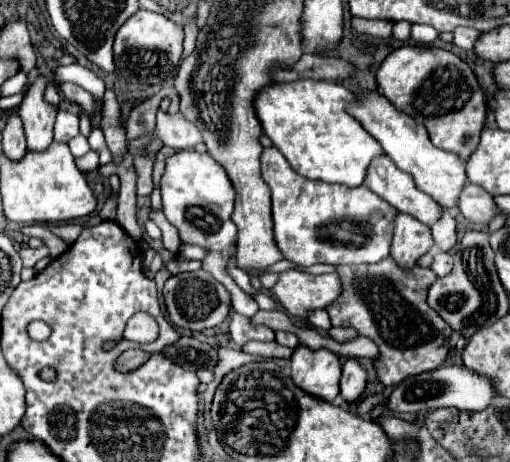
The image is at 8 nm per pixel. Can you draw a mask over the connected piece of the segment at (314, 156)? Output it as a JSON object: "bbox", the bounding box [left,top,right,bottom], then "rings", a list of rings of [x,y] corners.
{"bbox":[255,79,385,189],"rings":[[[303,79],[265,87],[255,97],[255,111],[263,125],[263,133],[299,175],[355,189],[363,185],[369,163],[385,153],[363,129],[363,125],[347,111],[351,103],[355,103],[355,95],[339,83]]]}

